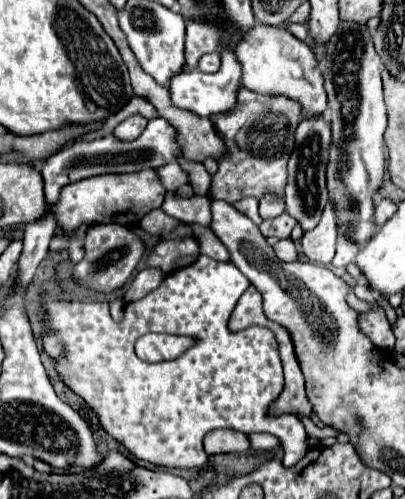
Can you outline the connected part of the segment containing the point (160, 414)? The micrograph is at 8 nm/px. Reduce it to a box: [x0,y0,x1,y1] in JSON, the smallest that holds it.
[40,256,308,468]

